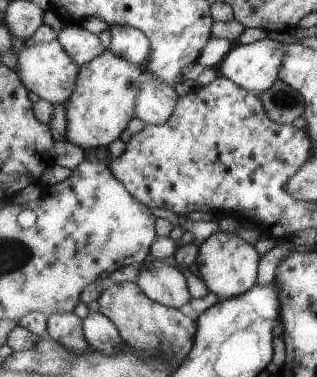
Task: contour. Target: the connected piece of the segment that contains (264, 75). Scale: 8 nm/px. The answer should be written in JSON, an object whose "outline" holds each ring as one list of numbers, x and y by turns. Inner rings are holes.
{"outline":[[265,38,251,44,236,44,220,65,219,73,248,91,263,94,281,79,290,45]]}

